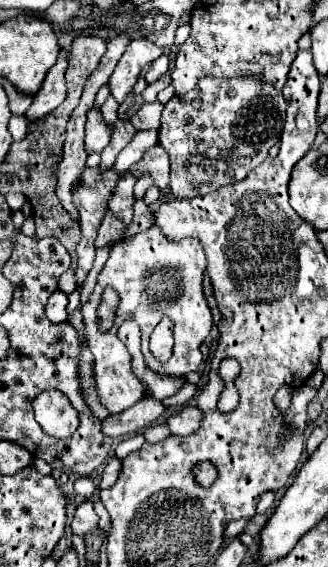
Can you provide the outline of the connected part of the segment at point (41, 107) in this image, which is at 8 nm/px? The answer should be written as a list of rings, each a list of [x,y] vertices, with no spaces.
[[[60,48],[58,62],[48,70],[48,74],[42,82],[42,88],[34,94],[32,106],[26,110],[28,120],[38,120],[38,118],[50,114],[66,98],[66,82],[64,82],[64,72],[68,66],[66,58],[68,58],[68,52],[64,48]]]

